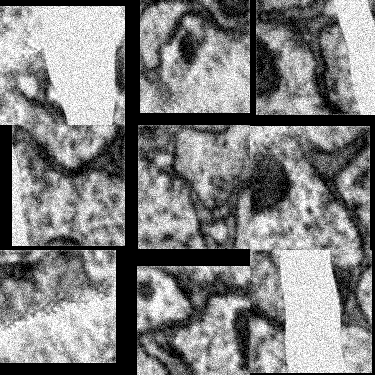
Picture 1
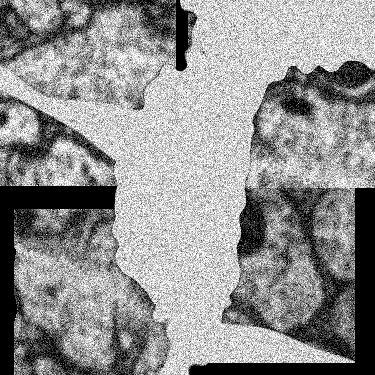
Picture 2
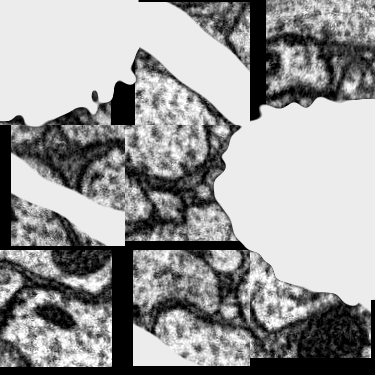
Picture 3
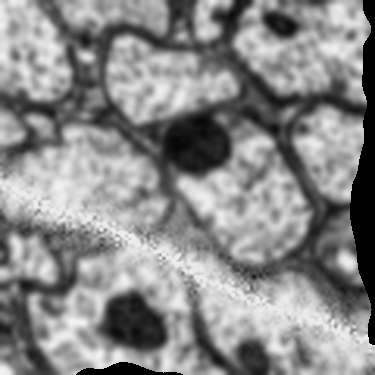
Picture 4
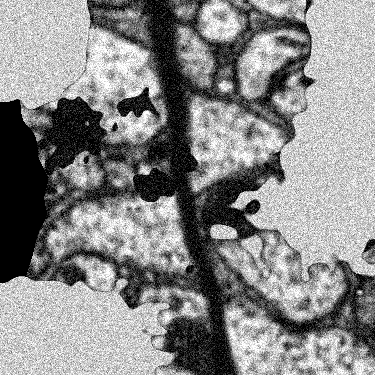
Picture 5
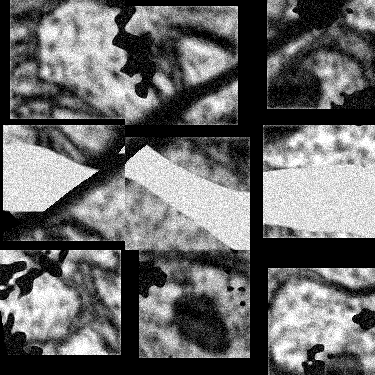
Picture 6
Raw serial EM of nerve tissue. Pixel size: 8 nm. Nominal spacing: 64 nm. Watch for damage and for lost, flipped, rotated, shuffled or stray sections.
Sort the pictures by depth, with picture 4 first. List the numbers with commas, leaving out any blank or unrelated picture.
4, 3, 6, 5, 2, 1

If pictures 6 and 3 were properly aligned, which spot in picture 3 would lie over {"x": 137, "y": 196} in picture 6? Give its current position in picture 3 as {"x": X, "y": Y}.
{"x": 200, "y": 234}

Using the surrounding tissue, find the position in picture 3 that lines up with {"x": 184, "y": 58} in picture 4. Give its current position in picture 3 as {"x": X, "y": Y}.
{"x": 237, "y": 339}

